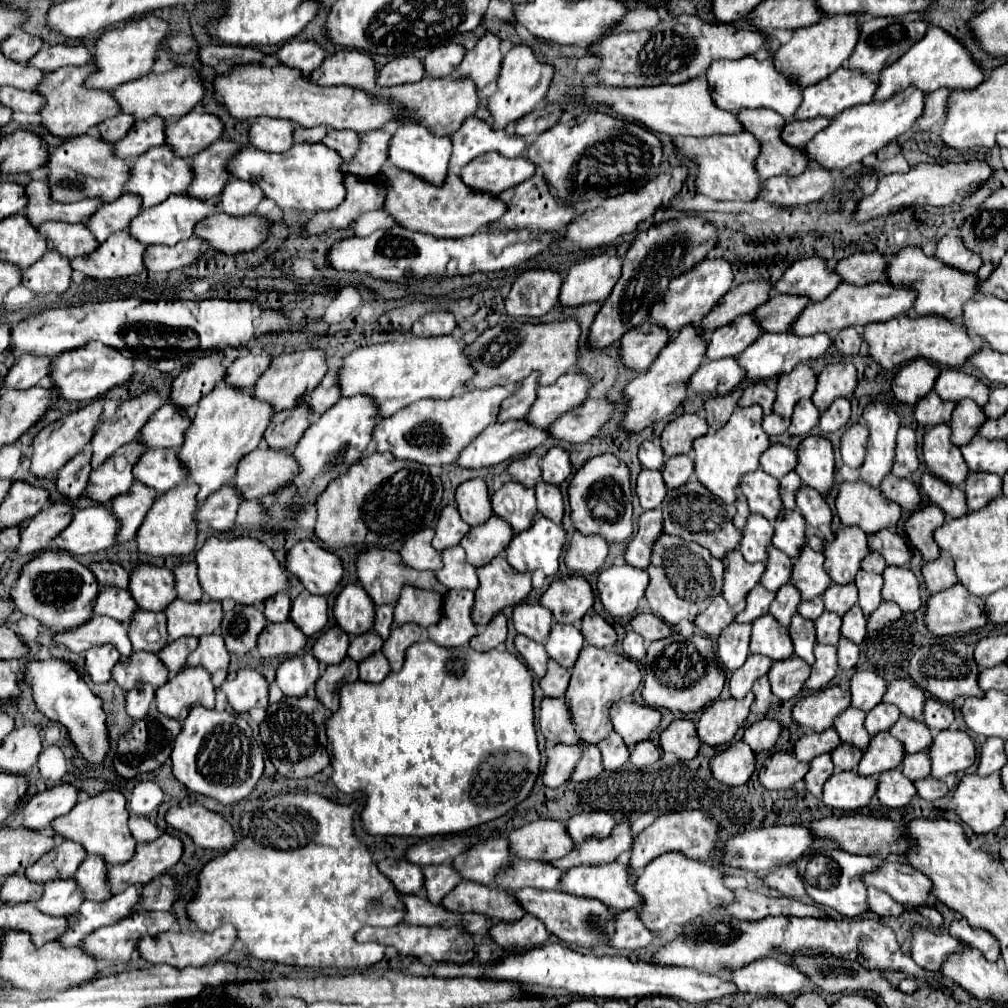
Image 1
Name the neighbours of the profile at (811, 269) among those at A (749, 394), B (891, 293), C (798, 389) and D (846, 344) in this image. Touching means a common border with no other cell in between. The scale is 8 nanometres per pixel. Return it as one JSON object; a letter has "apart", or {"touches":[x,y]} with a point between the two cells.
{"A":"apart","B":{"touches":[829,295]},"C":"apart","D":"apart"}

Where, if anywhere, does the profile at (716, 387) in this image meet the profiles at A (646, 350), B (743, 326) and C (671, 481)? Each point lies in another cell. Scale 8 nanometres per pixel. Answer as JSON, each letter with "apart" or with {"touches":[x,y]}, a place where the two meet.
{"A":"apart","B":{"touches":[721,357]},"C":"apart"}

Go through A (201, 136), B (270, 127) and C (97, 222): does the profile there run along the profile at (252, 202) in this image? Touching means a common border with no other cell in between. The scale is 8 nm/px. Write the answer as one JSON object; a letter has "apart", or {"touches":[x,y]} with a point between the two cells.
{"A":"apart","B":"apart","C":"apart"}

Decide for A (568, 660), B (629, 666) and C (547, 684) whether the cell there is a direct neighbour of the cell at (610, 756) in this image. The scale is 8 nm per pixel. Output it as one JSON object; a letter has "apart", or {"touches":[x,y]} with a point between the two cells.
{"A":"apart","B":{"touches":[604,736]},"C":"apart"}

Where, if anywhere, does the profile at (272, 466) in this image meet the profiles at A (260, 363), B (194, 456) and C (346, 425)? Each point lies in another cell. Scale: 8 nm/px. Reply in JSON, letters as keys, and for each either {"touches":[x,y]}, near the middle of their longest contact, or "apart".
{"A":"apart","B":{"touches":[242,459]},"C":{"touches":[296,474]}}

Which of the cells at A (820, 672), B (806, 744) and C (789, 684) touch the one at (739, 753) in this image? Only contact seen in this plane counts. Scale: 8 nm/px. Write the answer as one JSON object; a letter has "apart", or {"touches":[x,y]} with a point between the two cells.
{"A":"apart","B":"apart","C":"apart"}

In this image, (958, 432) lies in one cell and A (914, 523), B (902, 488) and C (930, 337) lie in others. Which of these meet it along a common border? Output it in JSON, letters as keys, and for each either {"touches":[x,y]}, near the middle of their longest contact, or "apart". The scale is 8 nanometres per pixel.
{"A":"apart","B":"apart","C":"apart"}

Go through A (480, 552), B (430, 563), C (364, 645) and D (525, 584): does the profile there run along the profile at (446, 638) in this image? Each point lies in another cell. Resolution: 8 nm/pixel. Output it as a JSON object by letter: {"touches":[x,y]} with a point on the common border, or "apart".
{"A":"apart","B":"apart","C":"apart","D":{"touches":[471,611]}}

